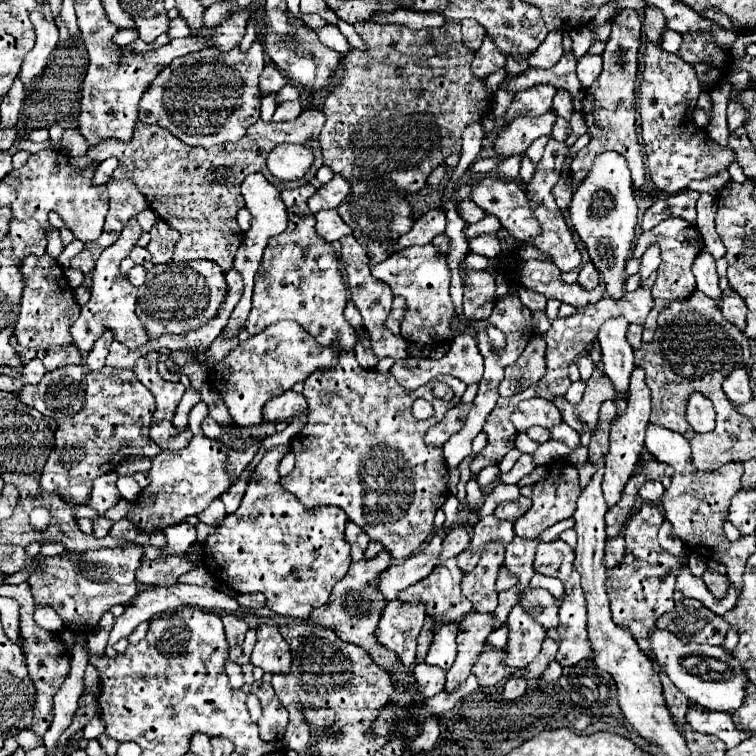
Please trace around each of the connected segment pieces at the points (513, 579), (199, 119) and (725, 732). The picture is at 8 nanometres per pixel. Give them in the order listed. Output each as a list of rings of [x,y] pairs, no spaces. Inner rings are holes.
[[[501,566],[501,568],[499,568],[499,578],[497,578],[497,586],[499,586],[499,588],[509,590],[509,588],[517,586],[517,582],[519,582],[517,576],[513,576],[507,566]]]
[[[255,40],[247,54],[239,48],[221,52],[205,48],[173,60],[151,82],[139,104],[139,120],[157,124],[189,146],[211,148],[223,142],[235,142],[247,128],[259,120],[259,74],[265,68],[265,52],[261,40]]]
[[[689,710],[687,722],[703,734],[713,734],[725,742],[727,748],[735,748],[739,742],[747,740],[751,734],[747,730],[739,730],[727,712],[701,712],[701,710]]]

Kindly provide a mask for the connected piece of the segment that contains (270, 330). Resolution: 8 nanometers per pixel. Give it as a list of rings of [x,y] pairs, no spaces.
[[[291,320],[279,321],[267,326],[261,334],[239,342],[237,348],[231,350],[221,362],[209,366],[205,354],[195,352],[191,348],[173,350],[169,358],[177,366],[185,366],[189,362],[199,362],[209,370],[209,382],[223,396],[229,414],[239,428],[251,428],[261,424],[261,410],[265,402],[273,396],[279,396],[293,388],[297,382],[305,382],[309,374],[319,368],[333,368],[337,364],[337,352],[329,346],[319,346],[305,328]]]

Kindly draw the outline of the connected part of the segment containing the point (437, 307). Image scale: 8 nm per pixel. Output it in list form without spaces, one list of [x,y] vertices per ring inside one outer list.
[[[433,244],[399,250],[393,256],[389,256],[385,262],[373,266],[371,274],[377,280],[389,284],[395,296],[403,296],[407,300],[407,314],[401,322],[401,336],[407,342],[435,348],[443,342],[453,340],[455,336],[459,336],[459,332],[465,330],[467,322],[463,316],[459,316],[459,328],[455,332],[453,328],[449,328],[455,316],[455,306],[451,304],[451,296],[449,296],[451,274],[447,272],[445,254],[441,254],[439,248],[435,248]]]

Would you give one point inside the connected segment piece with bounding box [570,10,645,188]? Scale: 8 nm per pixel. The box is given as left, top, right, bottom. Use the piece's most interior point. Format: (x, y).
(609, 106)

